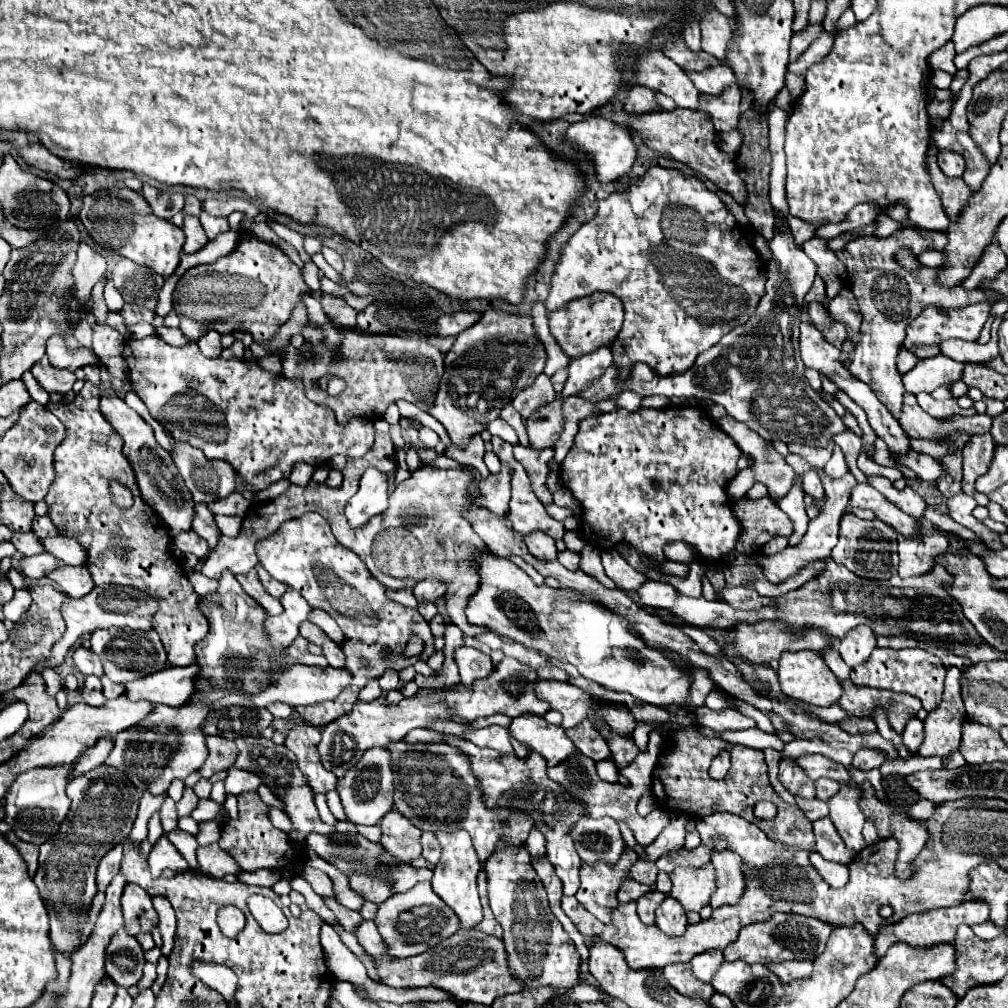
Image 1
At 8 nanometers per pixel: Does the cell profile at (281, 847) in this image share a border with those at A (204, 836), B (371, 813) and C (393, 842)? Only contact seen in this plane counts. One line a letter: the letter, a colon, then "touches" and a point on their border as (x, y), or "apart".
A: touches (221, 833)
B: apart
C: apart

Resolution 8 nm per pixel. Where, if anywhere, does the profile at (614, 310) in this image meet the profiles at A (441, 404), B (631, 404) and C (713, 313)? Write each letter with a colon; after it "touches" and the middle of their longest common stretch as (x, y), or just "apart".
A: touches (556, 339)
B: apart
C: touches (596, 292)

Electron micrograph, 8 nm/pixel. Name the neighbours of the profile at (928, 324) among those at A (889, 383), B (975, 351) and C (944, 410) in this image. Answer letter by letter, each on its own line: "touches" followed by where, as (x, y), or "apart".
A: touches (942, 307)
B: touches (958, 338)
C: apart

